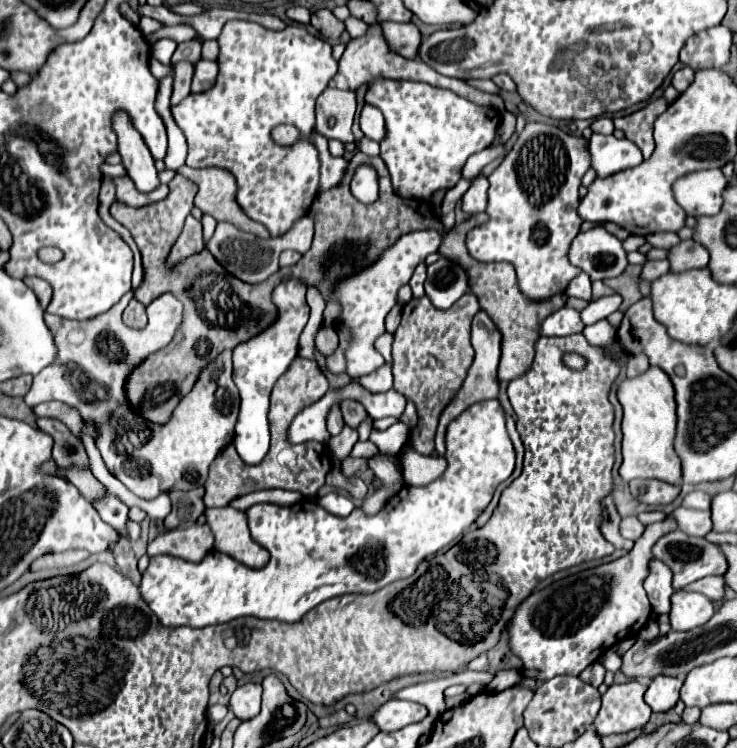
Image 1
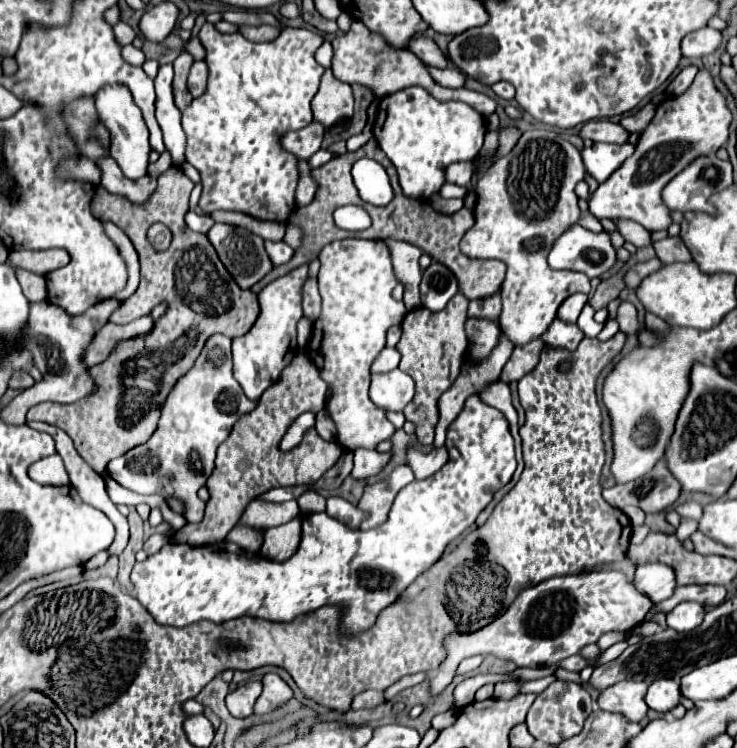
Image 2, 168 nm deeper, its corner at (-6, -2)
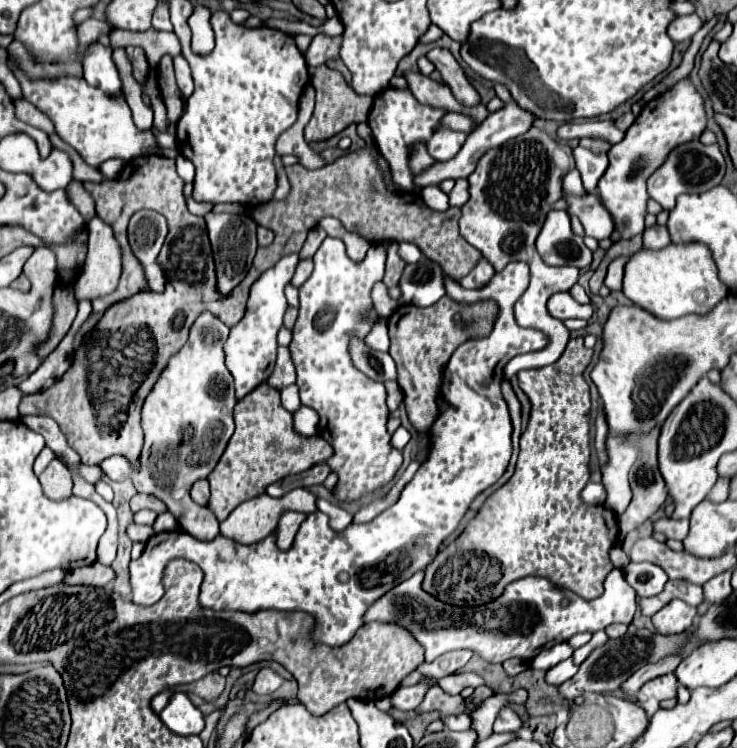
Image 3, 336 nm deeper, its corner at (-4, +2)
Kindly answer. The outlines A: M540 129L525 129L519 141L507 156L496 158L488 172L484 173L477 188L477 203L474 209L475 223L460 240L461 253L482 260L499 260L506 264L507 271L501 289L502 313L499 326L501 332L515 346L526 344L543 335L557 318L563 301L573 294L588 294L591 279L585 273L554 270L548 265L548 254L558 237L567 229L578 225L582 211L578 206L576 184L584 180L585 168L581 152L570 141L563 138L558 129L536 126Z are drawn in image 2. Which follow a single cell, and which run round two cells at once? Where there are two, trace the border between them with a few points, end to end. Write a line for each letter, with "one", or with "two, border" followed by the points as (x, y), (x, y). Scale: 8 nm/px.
A: one

